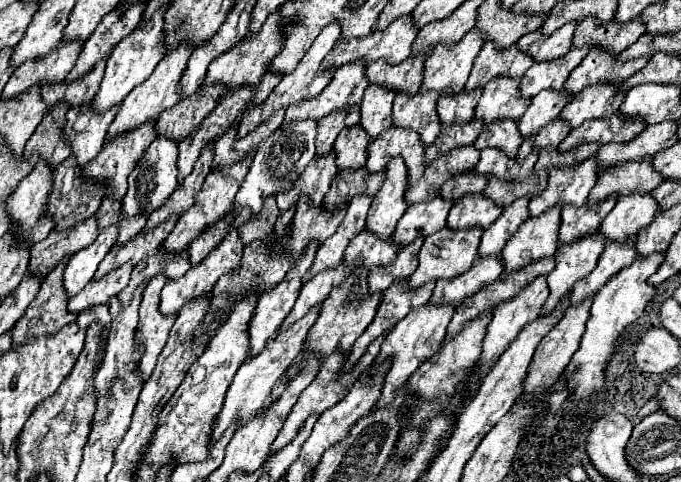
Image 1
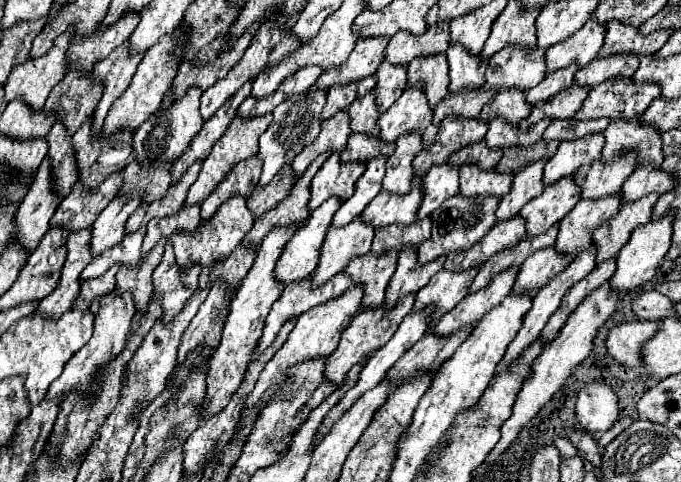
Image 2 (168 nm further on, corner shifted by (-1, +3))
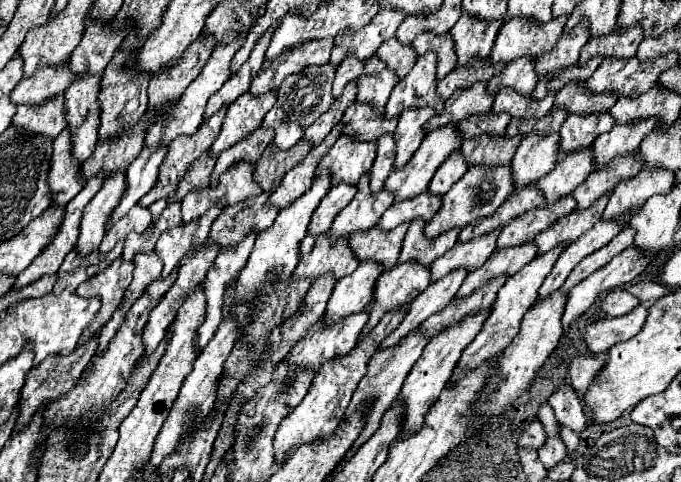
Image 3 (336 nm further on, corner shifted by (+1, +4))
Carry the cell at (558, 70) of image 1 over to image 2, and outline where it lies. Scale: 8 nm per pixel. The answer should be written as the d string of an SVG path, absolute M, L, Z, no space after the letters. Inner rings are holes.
M588 19L582 29L578 29L570 39L564 39L562 43L556 43L546 53L546 65L548 71L558 71L572 61L576 61L580 67L586 67L594 57L598 57L602 45L604 45L604 33L606 25L598 23L596 19Z

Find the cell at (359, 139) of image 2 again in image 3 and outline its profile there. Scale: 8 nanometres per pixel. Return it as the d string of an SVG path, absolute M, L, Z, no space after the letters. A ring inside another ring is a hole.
M354 102L342 118L342 134L348 138L356 138L358 142L376 142L384 134L394 134L396 122L398 118L394 118L392 122L384 122L384 118L372 108Z

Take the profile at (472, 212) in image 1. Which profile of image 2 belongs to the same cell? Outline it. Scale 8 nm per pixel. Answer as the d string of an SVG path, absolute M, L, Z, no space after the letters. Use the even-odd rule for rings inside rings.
M474 163L460 167L460 193L468 197L498 195L504 197L510 191L512 173L500 173L494 169L480 169Z

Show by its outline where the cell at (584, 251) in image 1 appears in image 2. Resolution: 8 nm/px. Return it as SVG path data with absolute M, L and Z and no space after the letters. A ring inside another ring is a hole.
M610 195L610 199L580 199L576 207L562 219L556 249L560 253L578 255L592 241L592 231L606 219L614 217L622 205L622 195Z

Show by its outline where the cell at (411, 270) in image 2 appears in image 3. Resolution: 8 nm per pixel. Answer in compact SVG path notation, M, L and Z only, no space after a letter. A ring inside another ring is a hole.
M414 220L406 232L402 252L398 262L418 262L422 266L432 266L434 260L438 260L442 254L446 254L458 240L460 230L450 230L448 234L442 234L440 238L424 238L424 222Z

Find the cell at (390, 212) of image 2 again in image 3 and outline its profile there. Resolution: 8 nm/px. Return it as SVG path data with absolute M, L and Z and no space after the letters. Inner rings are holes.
M444 126L430 132L412 156L412 162L408 162L404 170L390 172L384 182L384 190L394 194L394 202L404 202L408 198L420 196L428 190L428 184L438 166L452 154L452 150L458 150L460 144L462 138L454 126Z

